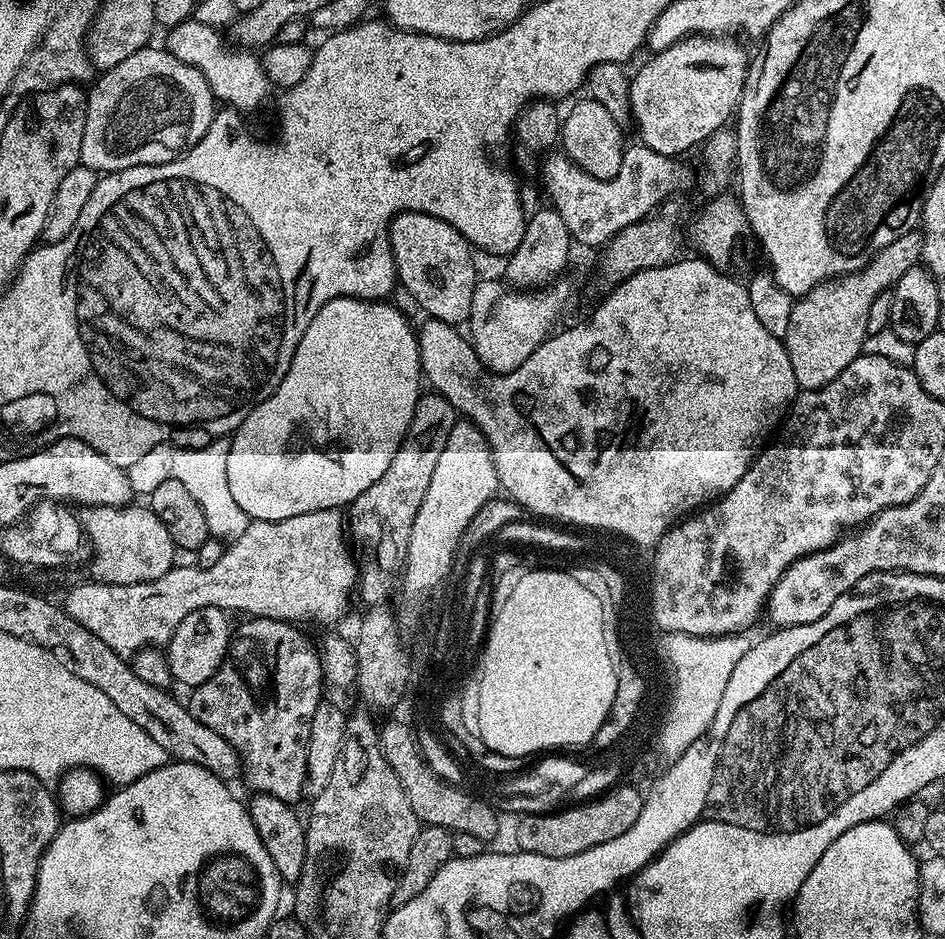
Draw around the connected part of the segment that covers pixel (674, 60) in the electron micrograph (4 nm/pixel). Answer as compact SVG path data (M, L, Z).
M731 35L726 36L687 36L685 40L674 42L674 46L670 46L661 52L652 52L649 60L637 70L636 76L630 80L630 106L632 107L632 119L634 128L640 131L638 136L639 143L646 145L650 150L654 150L658 154L669 158L680 158L683 152L688 152L691 148L699 149L704 141L712 136L720 128L725 127L733 119L734 113L740 107L740 95L744 92L744 83L748 77L748 66L750 63L749 53L744 53L744 48L739 44L739 39L733 38Z

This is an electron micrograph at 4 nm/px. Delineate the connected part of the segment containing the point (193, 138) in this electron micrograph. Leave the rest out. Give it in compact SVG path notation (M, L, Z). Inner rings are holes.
M149 46L130 54L126 62L118 62L118 66L97 75L92 86L86 92L88 109L84 119L80 163L93 168L97 174L147 164L165 164L177 159L185 149L198 143L206 130L210 130L210 122L218 111L218 101L206 78L202 78L198 70L186 66L186 62L174 58L174 54L163 47Z

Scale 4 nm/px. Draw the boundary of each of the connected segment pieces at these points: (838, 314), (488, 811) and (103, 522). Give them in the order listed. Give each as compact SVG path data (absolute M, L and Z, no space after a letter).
M919 231L907 232L874 256L862 270L837 276L835 280L825 280L793 303L790 330L786 330L782 339L790 366L794 366L794 378L801 389L821 388L834 382L854 358L862 355L864 340L868 337L866 314L870 314L874 298L891 290L906 270L921 263L923 245L924 238Z
M392 725L385 733L384 744L388 751L389 759L392 760L393 768L396 768L398 782L402 782L402 790L408 788L412 803L410 806L414 814L420 819L421 825L434 828L447 828L449 832L461 832L462 834L474 834L474 838L482 838L486 842L500 832L500 820L497 809L492 809L486 801L480 800L479 795L468 793L461 796L451 788L444 788L444 785L436 783L436 780L429 776L427 768L421 764L417 757L416 748L410 742L408 732L404 728Z
M133 502L123 508L114 506L87 506L79 509L80 524L84 527L84 535L90 545L90 565L92 564L93 581L102 584L141 584L154 582L162 578L177 563L178 549L166 534L166 526L162 526L160 519L152 512L151 507L139 508L139 503Z

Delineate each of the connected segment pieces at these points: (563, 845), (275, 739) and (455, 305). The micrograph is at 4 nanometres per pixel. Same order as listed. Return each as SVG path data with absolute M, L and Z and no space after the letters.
M628 784L620 786L609 788L599 798L573 803L573 808L564 808L561 812L551 810L521 815L516 824L515 847L546 858L570 858L574 854L582 854L582 850L590 850L590 846L602 846L602 842L610 842L626 834L626 830L638 822L638 814L642 814L645 793Z
M265 616L245 619L245 624L236 624L232 642L228 646L228 657L222 666L206 682L191 689L186 707L202 726L210 726L217 734L222 734L230 746L240 755L243 779L248 779L253 793L265 792L282 798L290 805L306 792L308 763L306 750L312 729L312 719L322 702L320 684L325 683L324 661L321 653L299 632L295 623L275 620Z
M400 212L388 226L396 275L403 291L418 302L425 317L460 326L470 314L470 298L478 279L468 239L442 218L425 212Z

